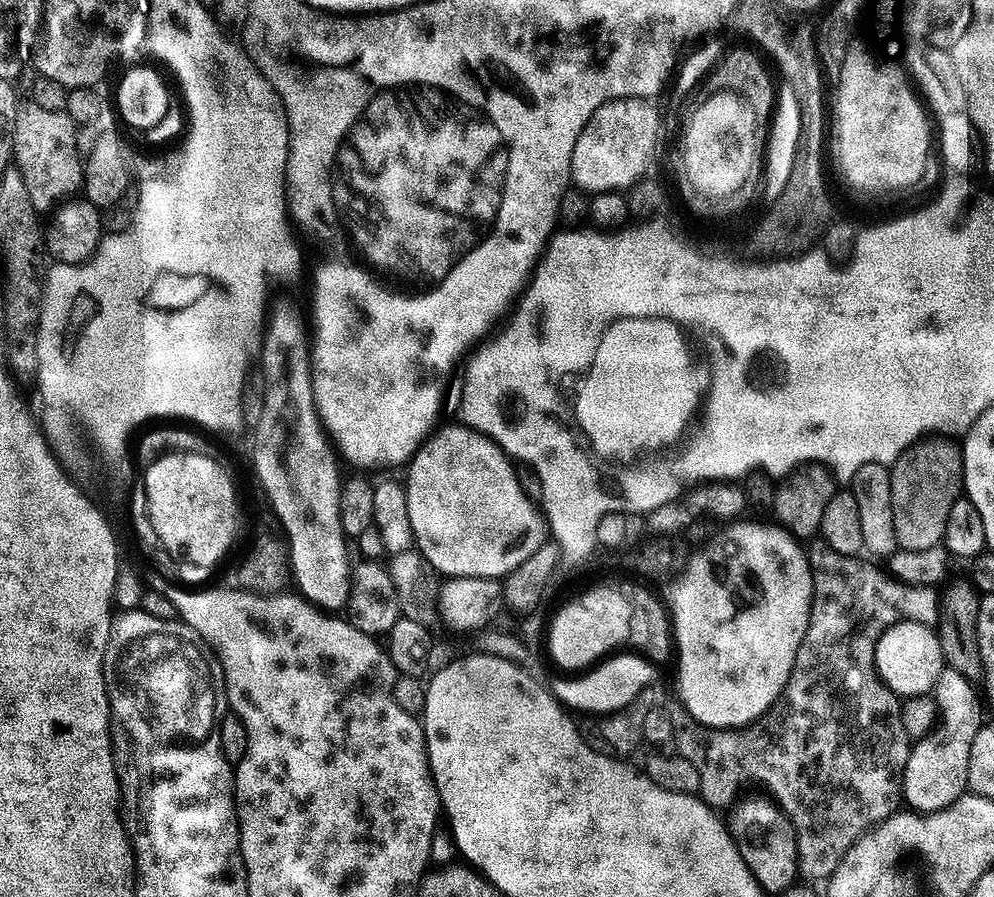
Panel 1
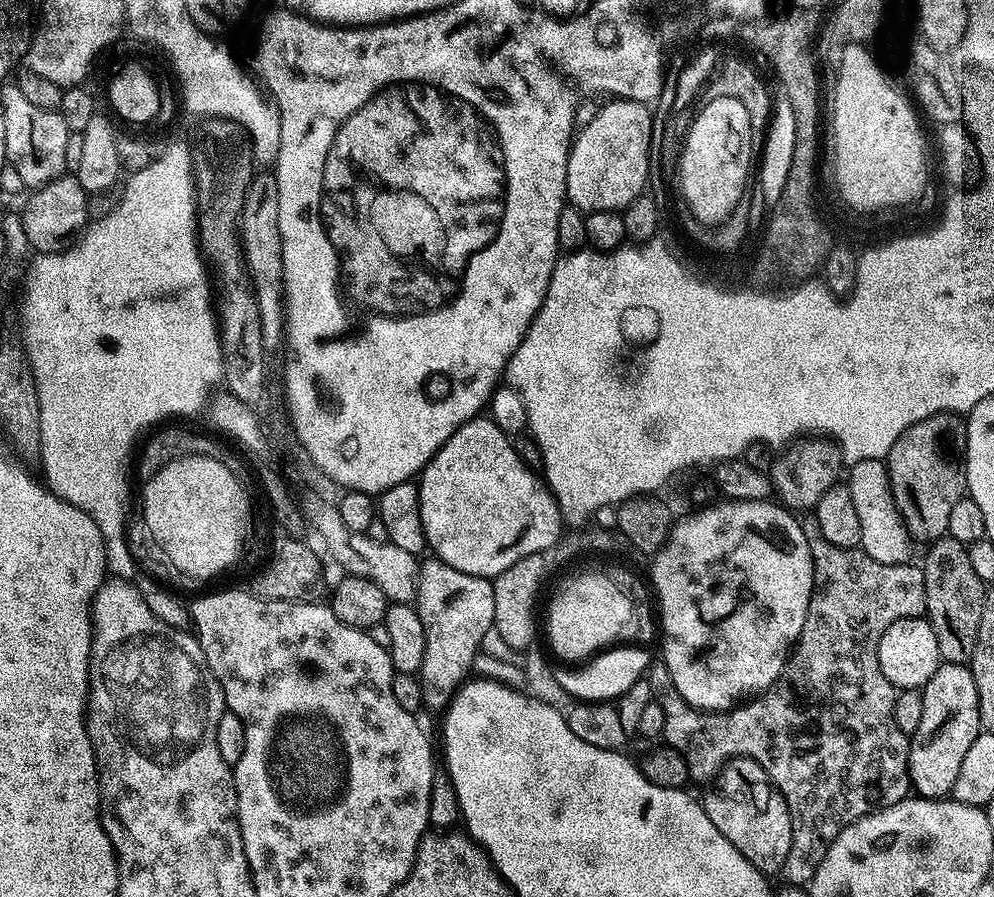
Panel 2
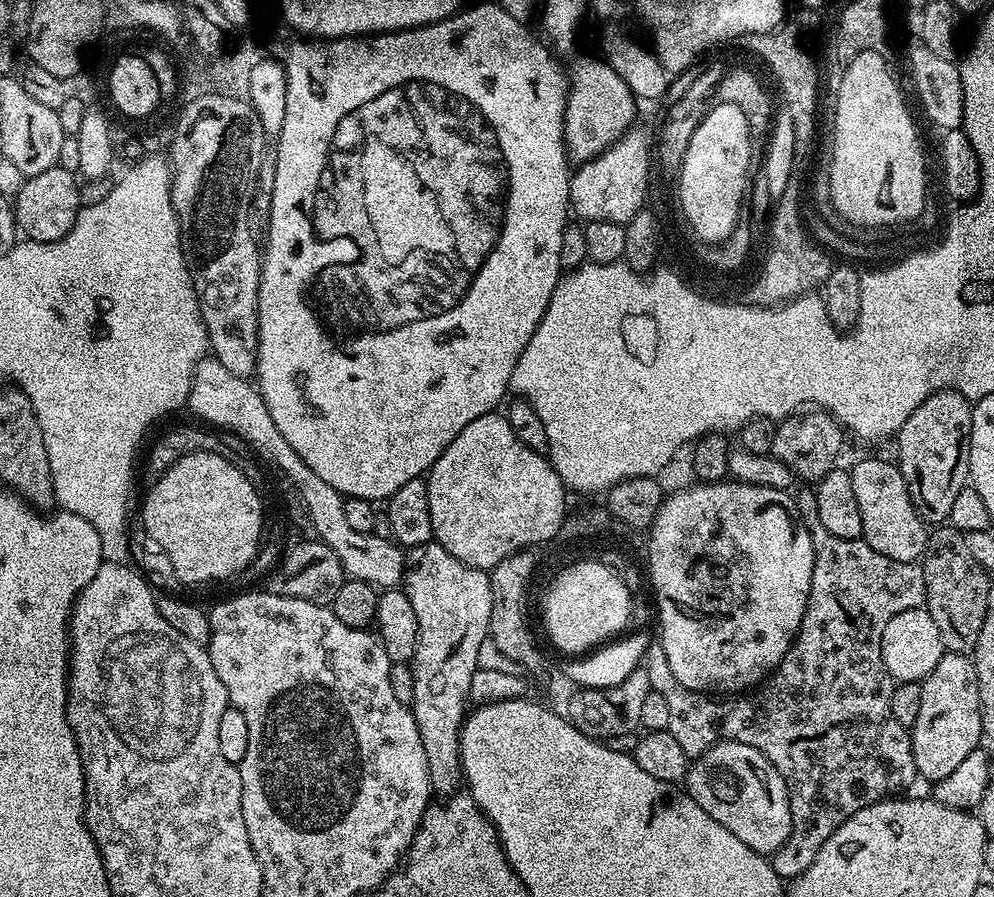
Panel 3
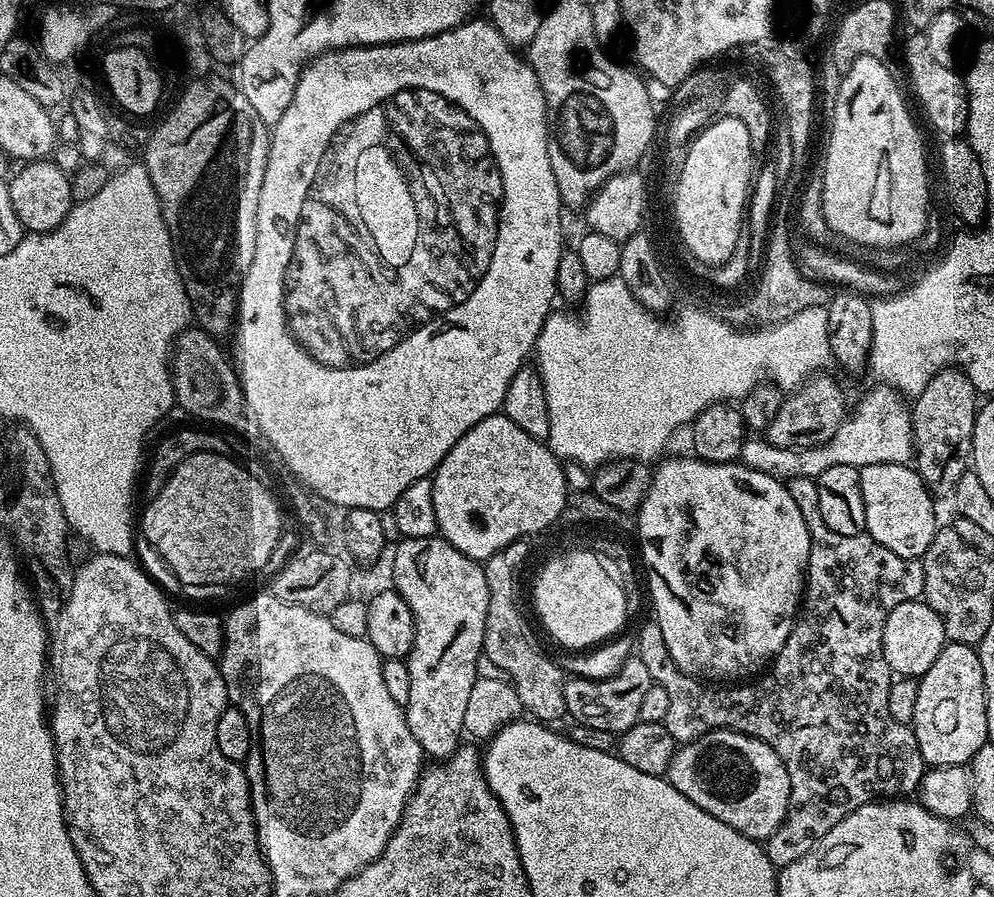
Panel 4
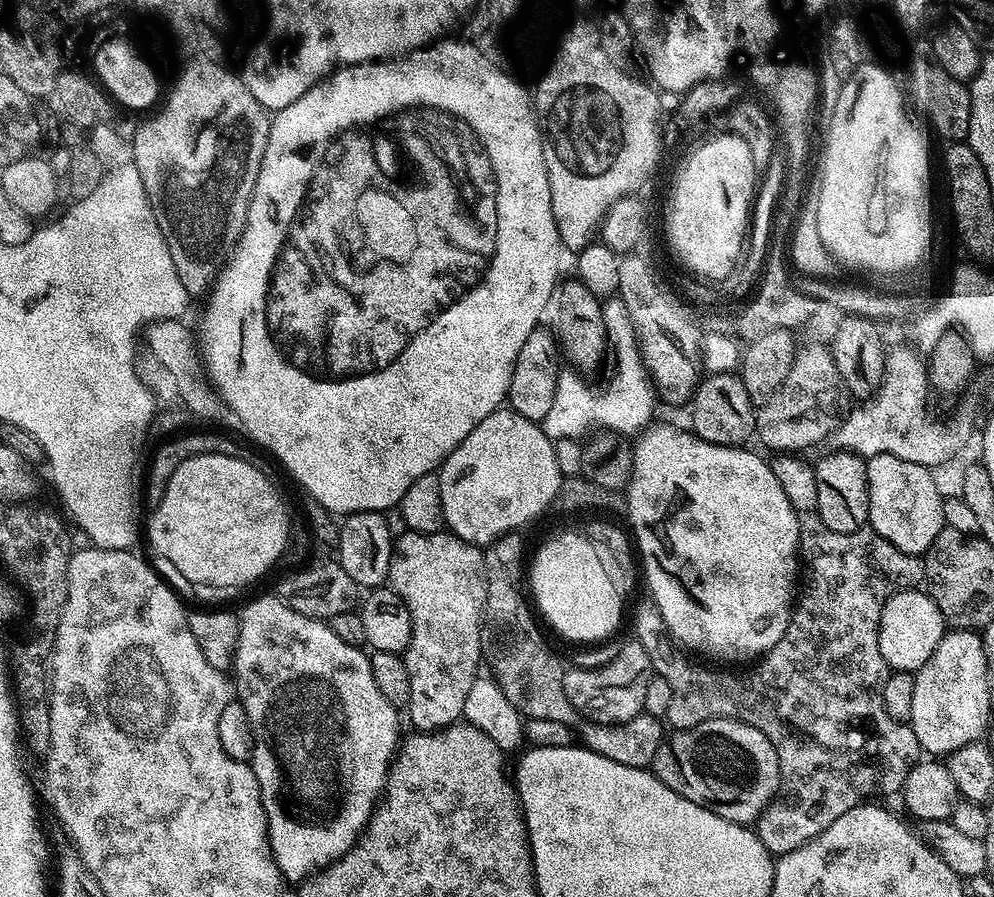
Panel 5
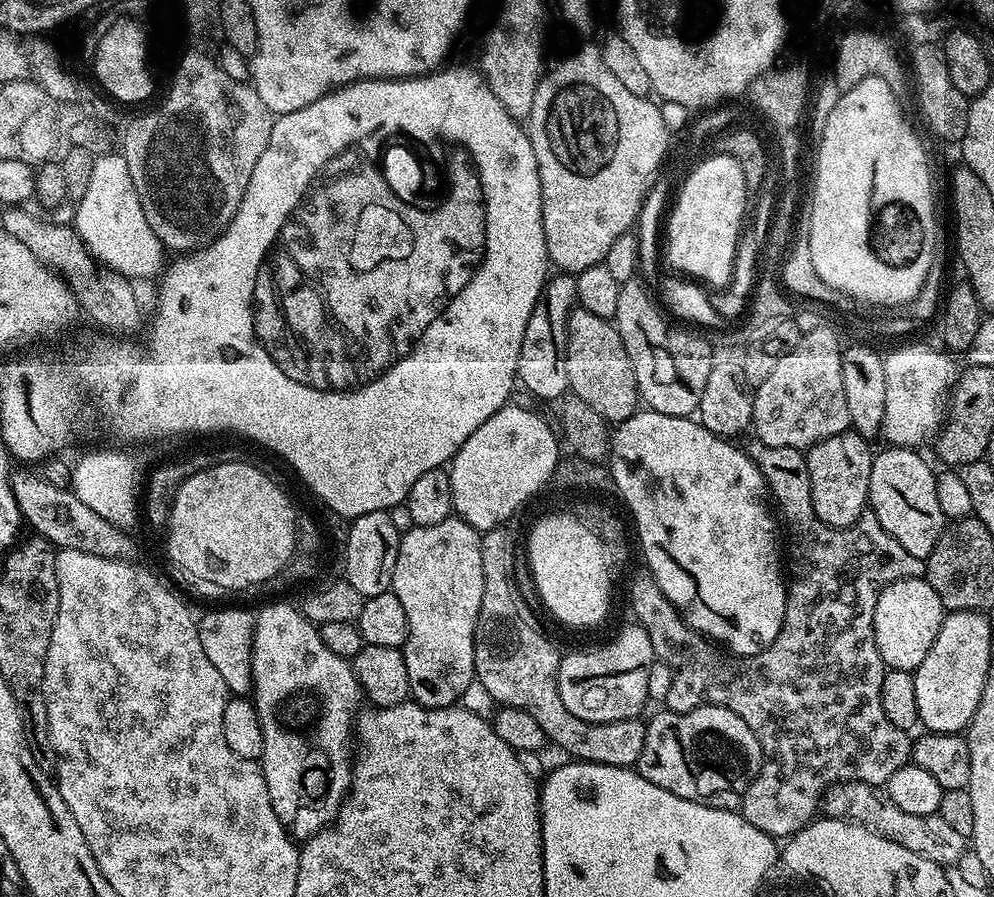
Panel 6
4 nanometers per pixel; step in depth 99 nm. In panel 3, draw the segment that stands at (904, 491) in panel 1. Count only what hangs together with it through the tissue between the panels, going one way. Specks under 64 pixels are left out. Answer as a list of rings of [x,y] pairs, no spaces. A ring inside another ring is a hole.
[[[955,390],[935,392],[933,396],[928,396],[926,402],[922,402],[922,406],[918,406],[918,410],[914,410],[914,414],[910,414],[910,418],[906,418],[906,422],[894,437],[894,443],[896,443],[895,463],[906,482],[913,502],[917,509],[923,510],[922,515],[929,525],[936,526],[948,520],[950,510],[954,506],[954,498],[958,498],[958,490],[962,490],[969,483],[968,443],[972,437],[973,407],[973,401],[963,396],[961,392]]]

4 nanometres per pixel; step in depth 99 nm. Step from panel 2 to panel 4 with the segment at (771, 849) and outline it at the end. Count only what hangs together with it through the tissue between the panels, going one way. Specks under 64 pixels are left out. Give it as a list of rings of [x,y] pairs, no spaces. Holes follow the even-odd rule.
[[[714,728],[696,740],[681,743],[666,779],[694,806],[757,842],[769,840],[788,813],[792,787],[782,758],[766,742],[731,728]]]

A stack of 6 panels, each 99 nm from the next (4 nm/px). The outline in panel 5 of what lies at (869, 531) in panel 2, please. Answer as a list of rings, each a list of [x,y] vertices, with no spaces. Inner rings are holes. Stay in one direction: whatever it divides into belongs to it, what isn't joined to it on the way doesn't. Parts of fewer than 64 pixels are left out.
[[[878,454],[866,460],[868,479],[868,524],[886,542],[898,546],[911,556],[920,556],[938,538],[944,527],[942,506],[945,497],[929,469],[918,466],[918,462],[906,462],[894,458],[894,454]]]

